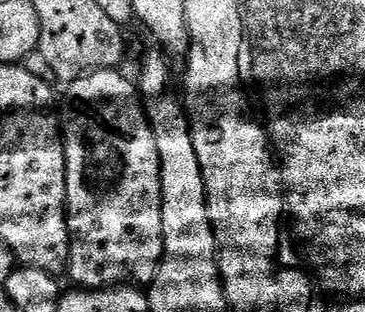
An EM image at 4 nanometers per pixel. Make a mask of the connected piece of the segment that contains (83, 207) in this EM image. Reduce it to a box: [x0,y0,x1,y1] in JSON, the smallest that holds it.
[61,69,163,288]

